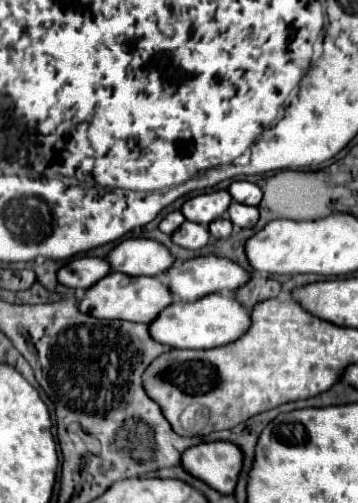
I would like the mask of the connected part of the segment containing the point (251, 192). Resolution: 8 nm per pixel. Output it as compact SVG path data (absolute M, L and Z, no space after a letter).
M233 181L229 187L229 193L237 203L245 203L245 205L253 205L253 207L257 207L261 203L261 195L263 195L261 189L249 181Z

